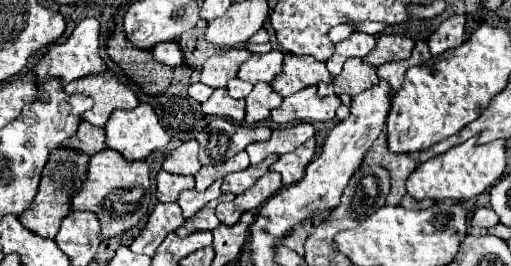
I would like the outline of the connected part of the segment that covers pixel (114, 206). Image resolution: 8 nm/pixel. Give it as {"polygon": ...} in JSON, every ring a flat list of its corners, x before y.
{"polygon":[[104,149,90,159,88,181,72,199,74,211,92,211,102,223,102,239,120,235,134,227,148,211,150,203,150,167,146,161,128,161,114,149]]}

